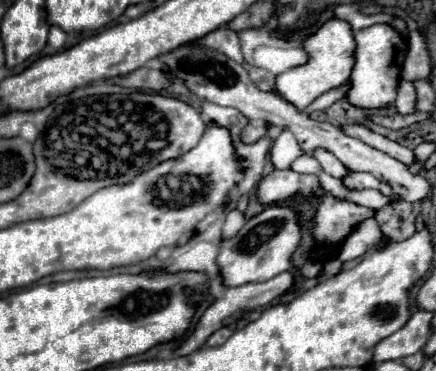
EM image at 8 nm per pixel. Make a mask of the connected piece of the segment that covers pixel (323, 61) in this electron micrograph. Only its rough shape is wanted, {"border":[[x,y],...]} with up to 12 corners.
{"border":[[330,18],[304,38],[306,64],[276,76],[300,110],[348,82],[352,26]]}

